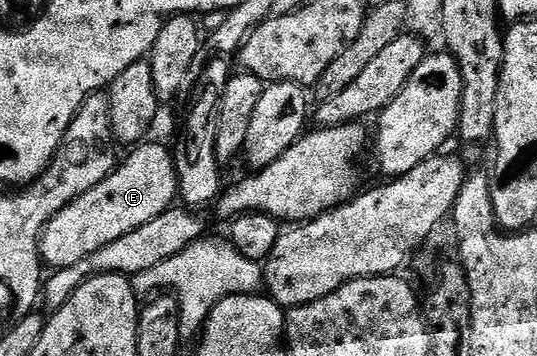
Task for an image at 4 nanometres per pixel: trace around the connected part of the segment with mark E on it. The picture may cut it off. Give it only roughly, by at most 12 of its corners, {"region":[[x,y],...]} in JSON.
{"region":[[142,142],[41,233],[77,264],[178,199],[177,161]]}

